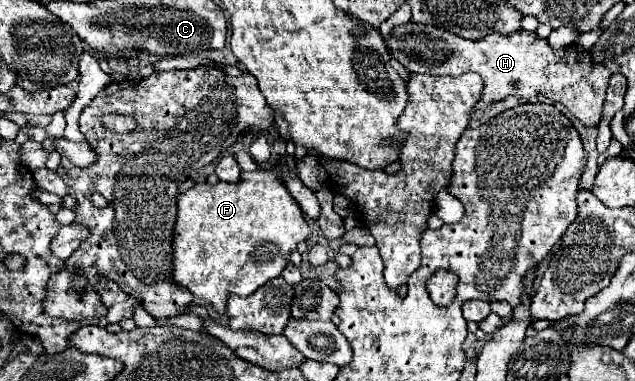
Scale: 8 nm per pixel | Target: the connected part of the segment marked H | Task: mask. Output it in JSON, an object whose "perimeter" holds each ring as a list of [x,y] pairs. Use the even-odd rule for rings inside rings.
{"perimeter":[[[406,22],[392,30],[386,48],[392,56],[416,74],[434,76],[458,76],[464,72],[476,72],[482,76],[484,92],[474,110],[484,110],[488,104],[504,100],[508,96],[532,98],[544,96],[552,102],[562,104],[576,116],[584,126],[598,126],[602,118],[604,96],[608,88],[610,70],[590,64],[590,52],[578,54],[574,46],[554,50],[546,40],[538,40],[532,32],[512,32],[510,36],[488,34],[480,40],[460,38],[444,28],[424,26]]]}

